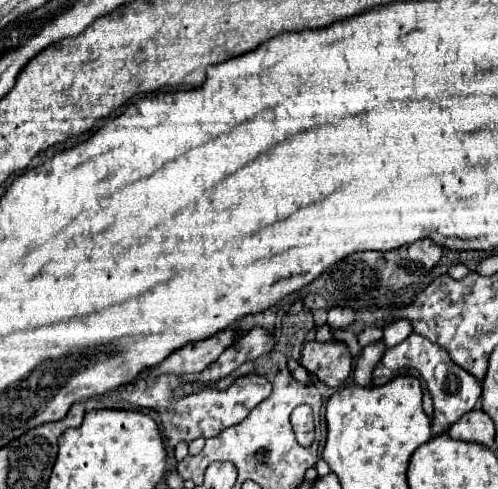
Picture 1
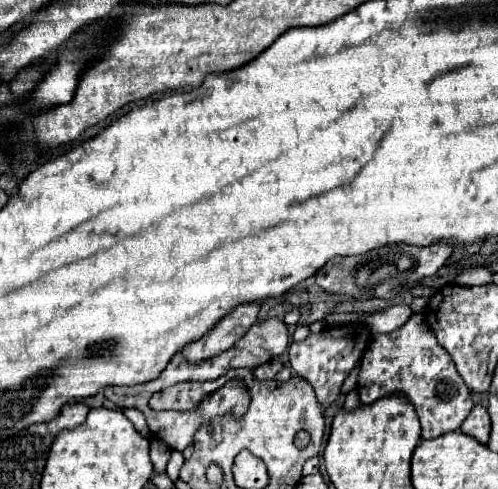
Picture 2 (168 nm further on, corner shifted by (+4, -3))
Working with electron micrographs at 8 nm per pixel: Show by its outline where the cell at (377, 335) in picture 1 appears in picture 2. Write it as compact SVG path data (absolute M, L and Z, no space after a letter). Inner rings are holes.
M418 313L392 333L372 335L364 351L358 379L360 401L368 405L390 393L404 393L412 401L422 423L422 439L436 439L460 429L474 407L470 389L458 375L452 357L438 345L434 333L428 331L424 317Z

